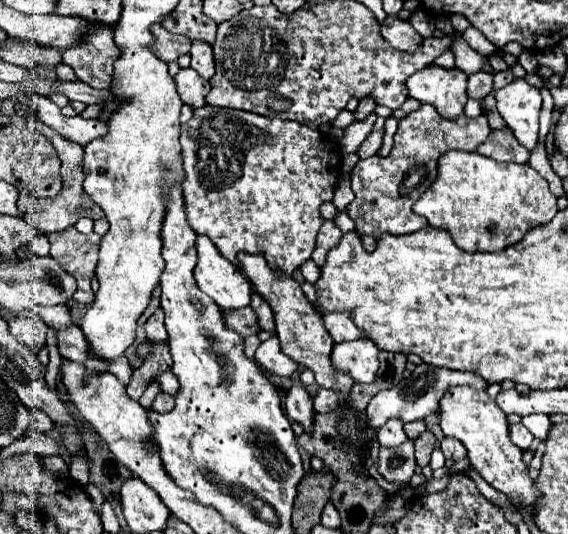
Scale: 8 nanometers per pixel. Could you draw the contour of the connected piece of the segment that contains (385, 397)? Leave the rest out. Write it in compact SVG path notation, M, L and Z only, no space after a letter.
M422 363L422 365L416 367L416 371L412 373L412 377L400 381L392 389L380 391L378 395L374 395L370 399L368 409L366 409L368 411L368 429L376 433L384 423L388 423L388 419L402 419L404 423L410 423L410 421L416 421L416 419L424 419L430 413L436 413L440 397L452 385L470 385L472 389L480 391L480 389L486 387L486 381L480 379L478 373L454 371L454 369L446 369L446 367L436 367L436 365Z

